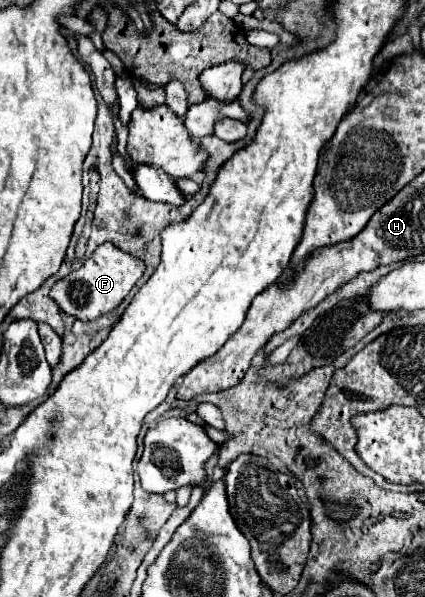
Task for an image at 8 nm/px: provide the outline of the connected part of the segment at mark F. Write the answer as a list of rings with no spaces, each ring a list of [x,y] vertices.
[[[105,242],[85,260],[85,264],[79,270],[57,280],[49,296],[57,302],[57,306],[65,314],[79,318],[83,322],[91,322],[101,314],[107,314],[113,308],[117,308],[123,302],[123,298],[129,294],[129,290],[135,286],[135,282],[143,276],[143,272],[145,272],[143,262],[131,258],[131,254],[119,250],[117,246]]]

